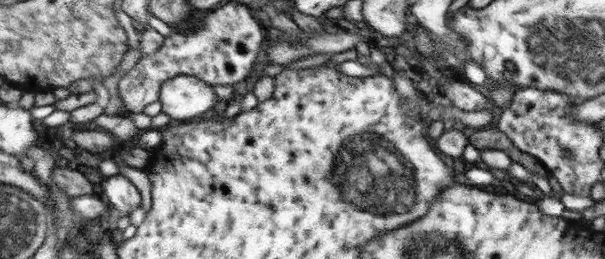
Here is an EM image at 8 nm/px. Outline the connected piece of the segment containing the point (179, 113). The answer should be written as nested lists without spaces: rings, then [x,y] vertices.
[[[191,75],[173,77],[161,87],[161,112],[172,120],[190,121],[210,111],[219,97],[211,85]]]

